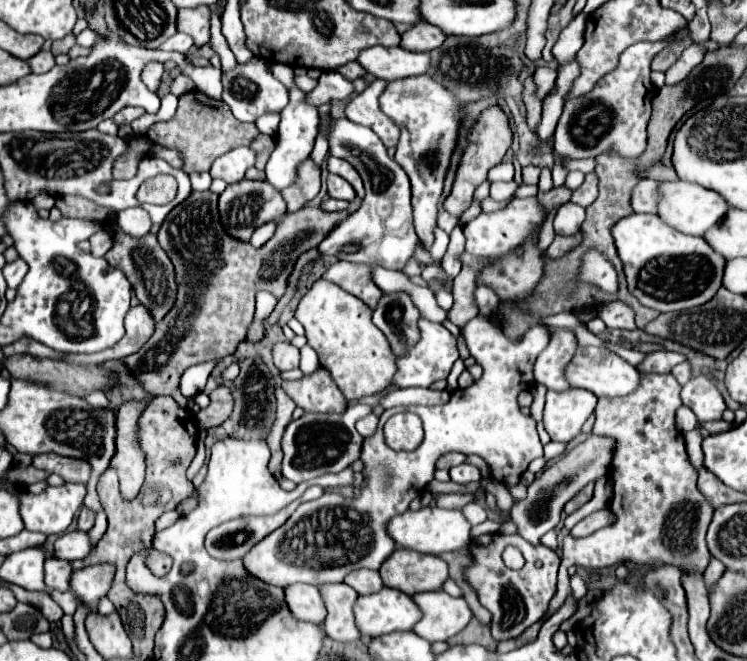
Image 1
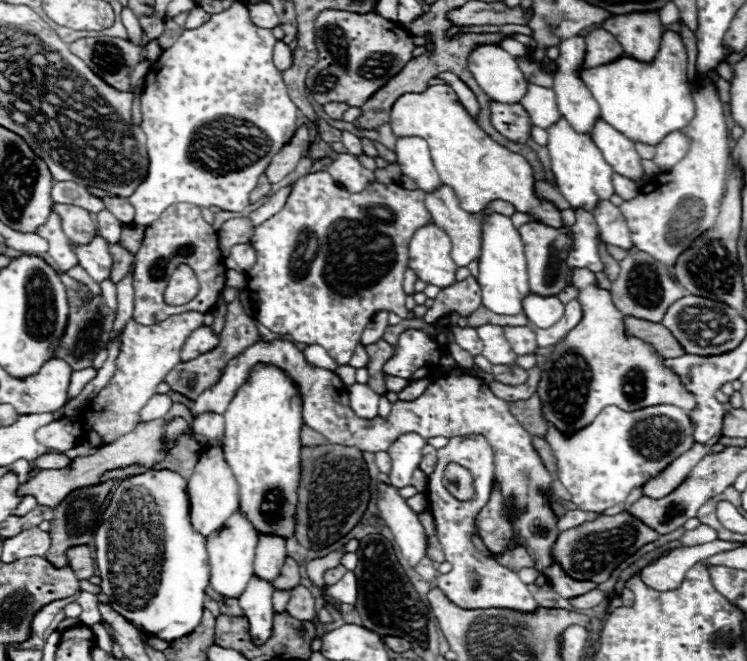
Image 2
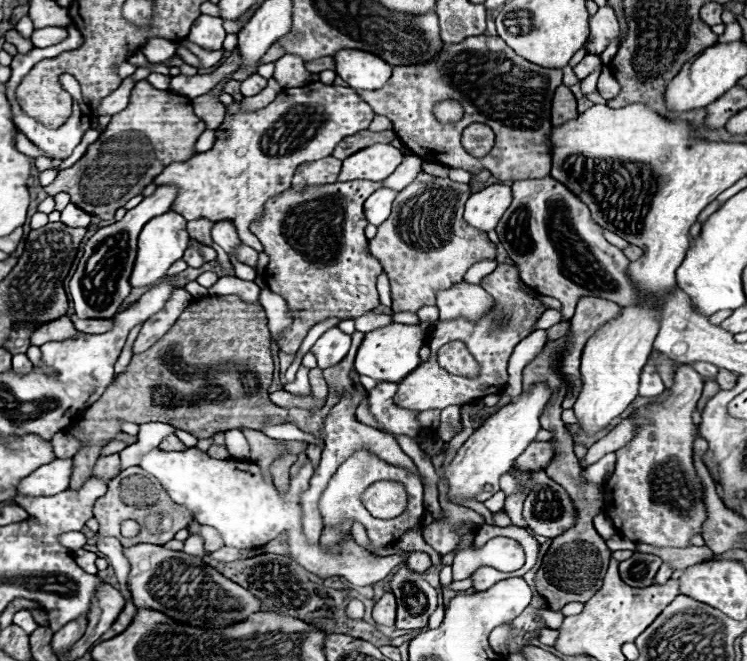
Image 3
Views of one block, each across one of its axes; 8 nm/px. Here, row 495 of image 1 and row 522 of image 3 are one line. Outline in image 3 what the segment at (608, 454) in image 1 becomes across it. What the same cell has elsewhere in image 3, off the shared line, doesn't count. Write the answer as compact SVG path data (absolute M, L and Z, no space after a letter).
M544 470L532 472L532 480L534 480L534 486L532 486L532 490L524 502L524 510L522 510L522 516L528 524L528 528L532 528L536 534L546 536L546 538L556 538L556 536L564 534L566 530L570 530L576 524L576 508L574 508L570 496L566 494L566 490L562 490L562 486L558 482L548 478Z

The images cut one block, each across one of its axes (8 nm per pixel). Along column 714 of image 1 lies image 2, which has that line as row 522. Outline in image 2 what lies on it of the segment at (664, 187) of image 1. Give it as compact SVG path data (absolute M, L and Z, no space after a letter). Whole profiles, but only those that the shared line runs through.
M220 446L216 448L204 448L202 454L198 456L198 464L194 466L194 472L188 480L188 500L190 500L190 518L194 530L200 534L208 536L212 532L218 532L224 524L226 518L234 510L238 510L238 482L230 470L230 466L224 460L224 452Z

